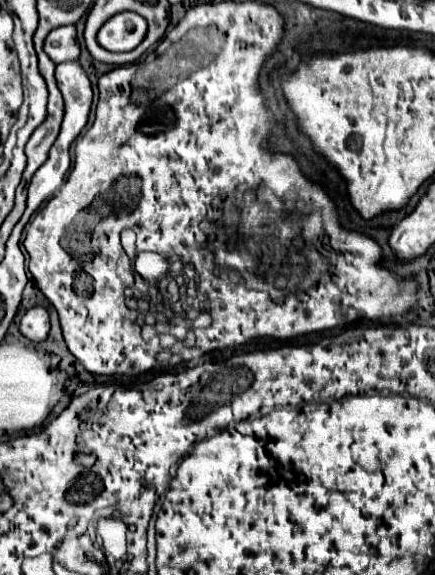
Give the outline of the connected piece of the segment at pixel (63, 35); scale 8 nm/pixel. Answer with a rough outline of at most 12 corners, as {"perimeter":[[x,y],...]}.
{"perimeter":[[73,25],[53,29],[45,53],[53,63],[77,61]]}

